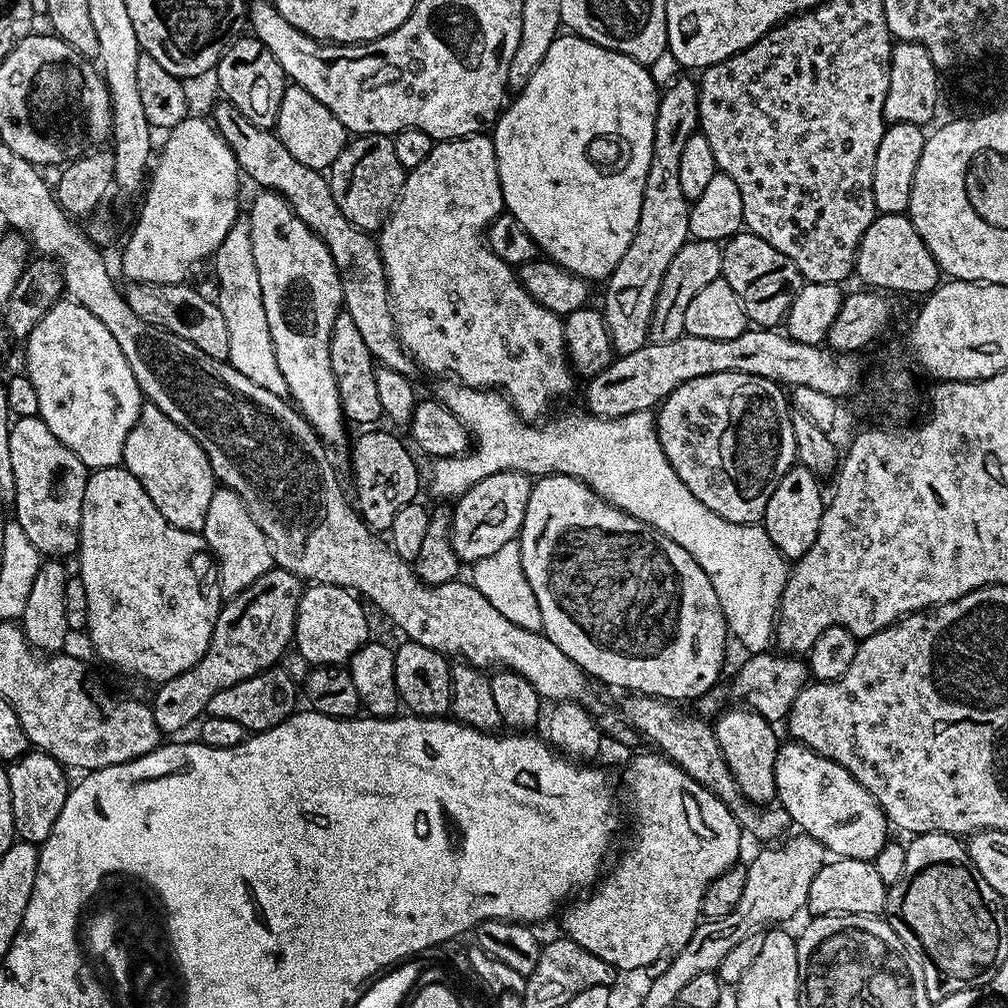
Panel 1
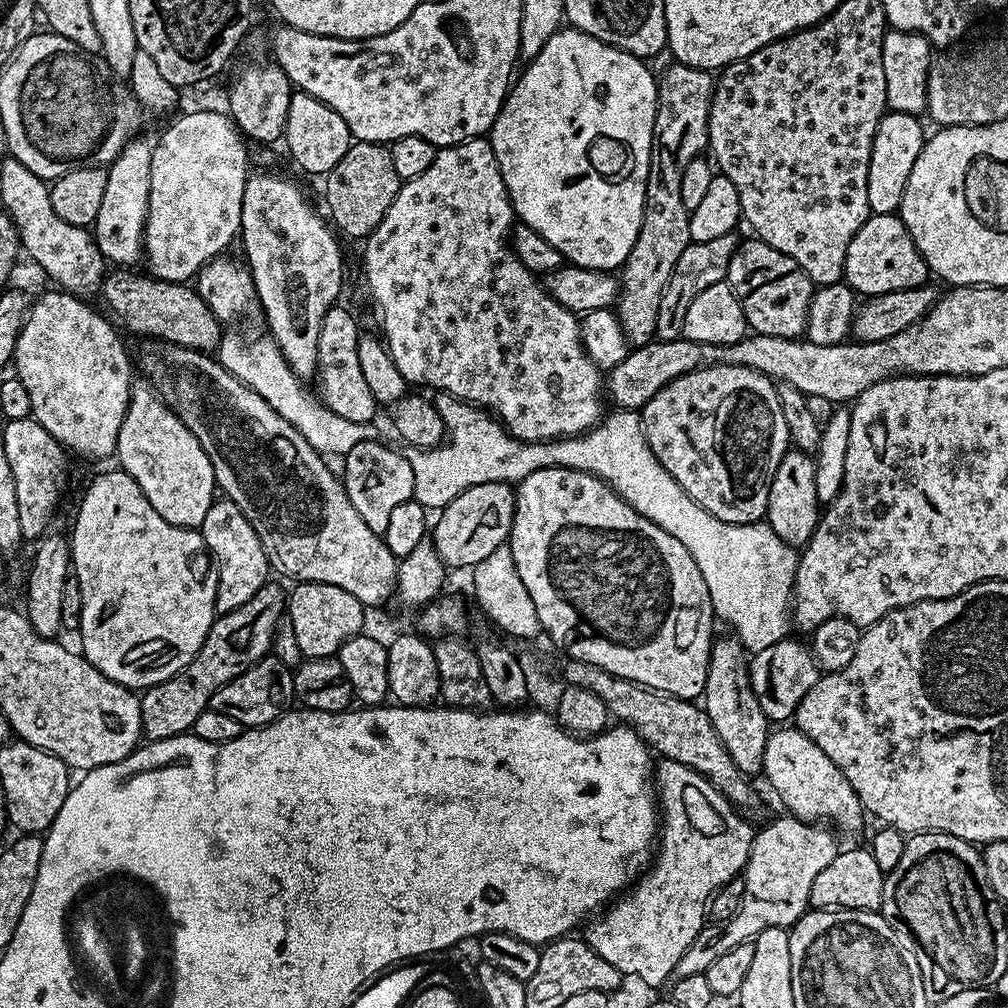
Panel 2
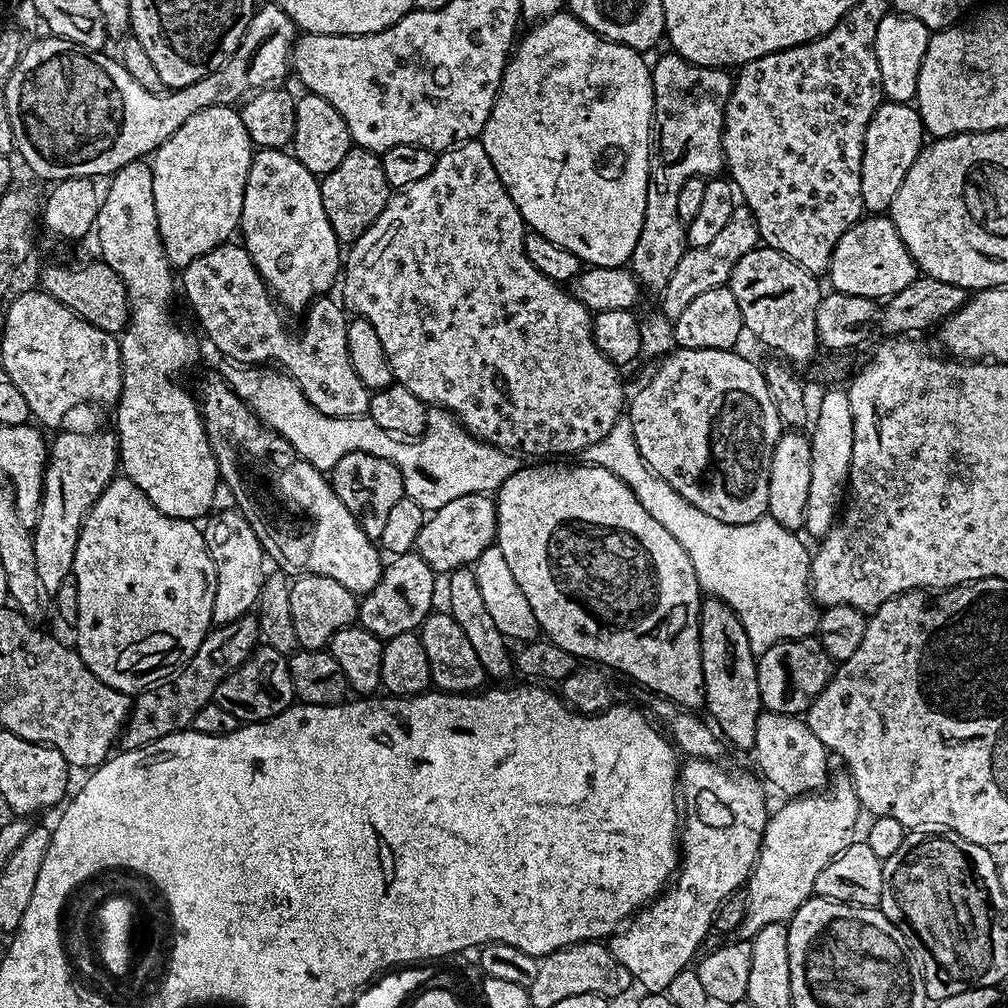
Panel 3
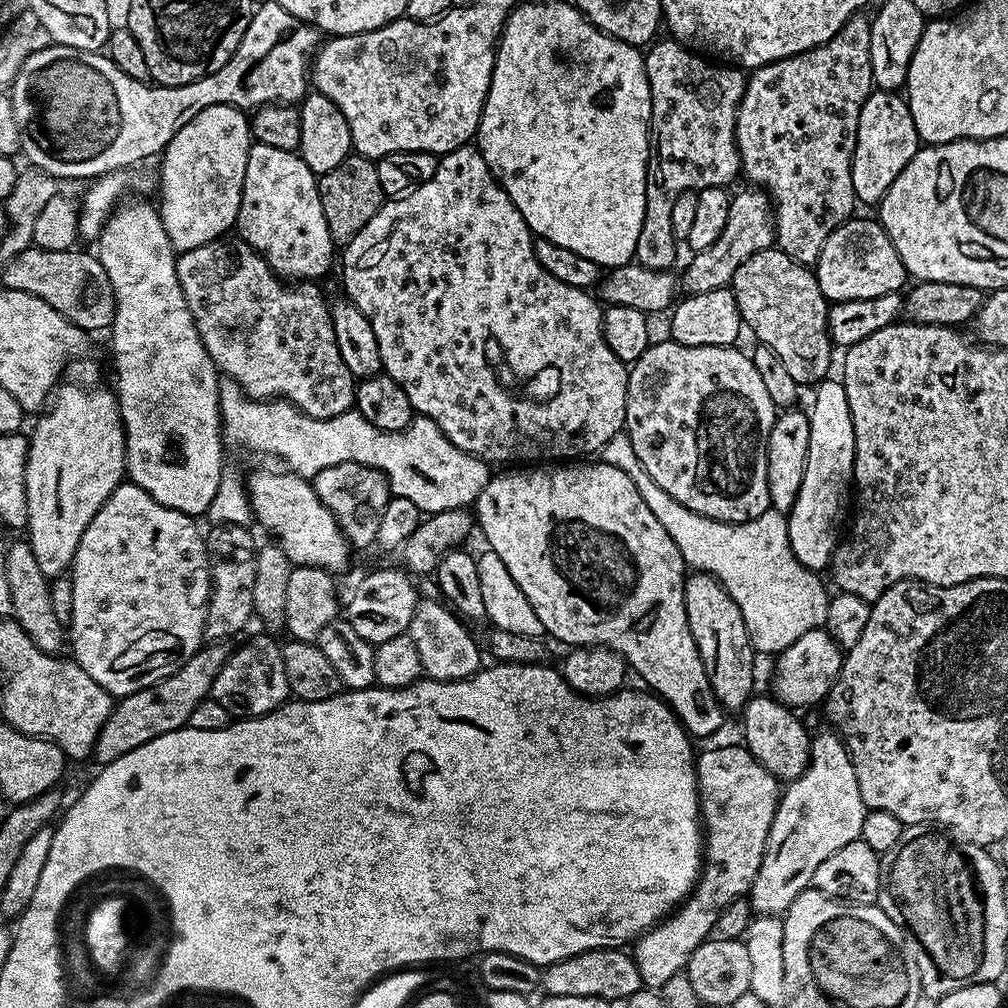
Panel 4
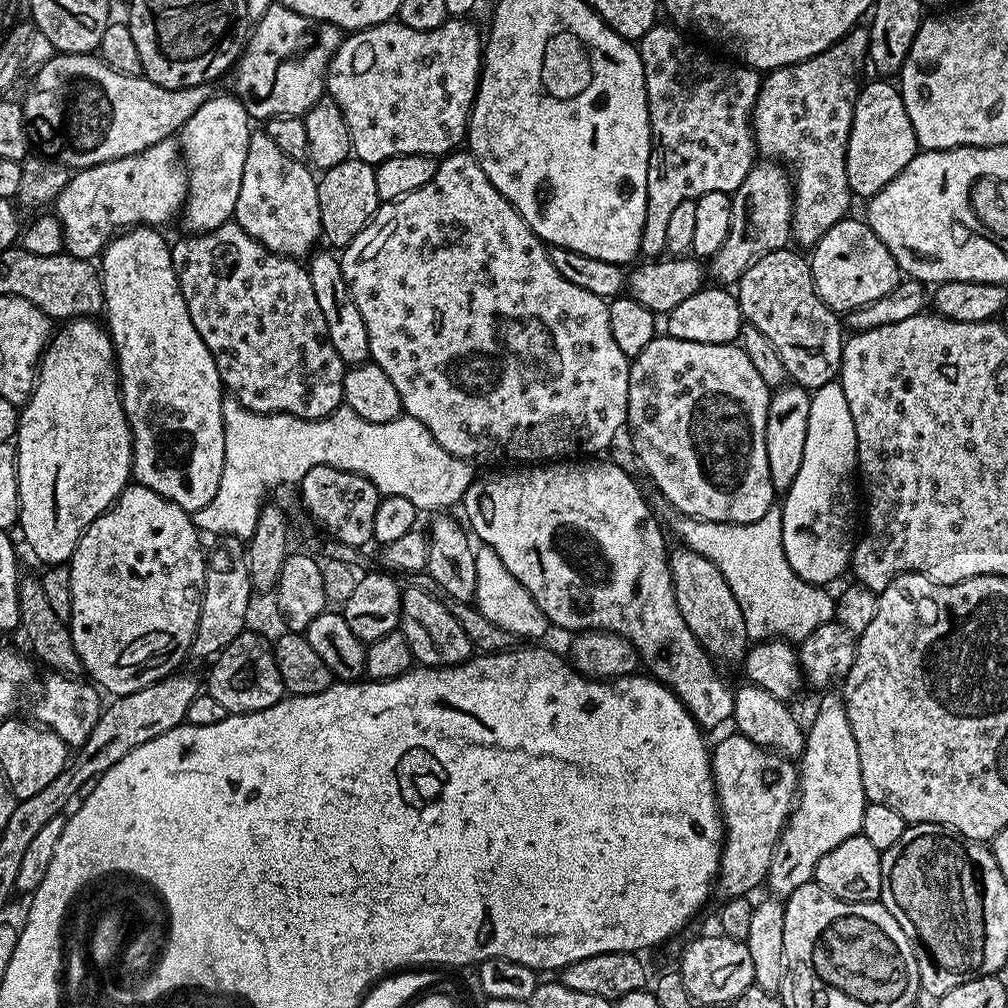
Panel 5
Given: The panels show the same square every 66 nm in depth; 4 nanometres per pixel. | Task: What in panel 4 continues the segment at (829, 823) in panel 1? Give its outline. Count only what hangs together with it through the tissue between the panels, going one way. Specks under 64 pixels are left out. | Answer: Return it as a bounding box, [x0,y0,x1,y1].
[742,695,812,782]

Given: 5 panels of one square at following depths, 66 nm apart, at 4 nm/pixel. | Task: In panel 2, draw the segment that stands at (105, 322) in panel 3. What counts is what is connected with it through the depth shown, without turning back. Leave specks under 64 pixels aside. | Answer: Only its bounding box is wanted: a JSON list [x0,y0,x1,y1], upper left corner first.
[98,270,222,354]

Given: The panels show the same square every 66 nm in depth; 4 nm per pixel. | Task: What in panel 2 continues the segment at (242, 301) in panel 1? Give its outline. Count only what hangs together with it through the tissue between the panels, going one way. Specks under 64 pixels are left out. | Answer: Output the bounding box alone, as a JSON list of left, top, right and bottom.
[218,331,369,454]

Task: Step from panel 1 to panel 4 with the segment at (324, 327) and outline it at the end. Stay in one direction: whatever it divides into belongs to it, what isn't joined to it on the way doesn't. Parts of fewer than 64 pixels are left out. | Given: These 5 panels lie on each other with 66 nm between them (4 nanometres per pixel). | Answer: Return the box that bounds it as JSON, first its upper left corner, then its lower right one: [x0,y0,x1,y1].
[235,143,334,281]

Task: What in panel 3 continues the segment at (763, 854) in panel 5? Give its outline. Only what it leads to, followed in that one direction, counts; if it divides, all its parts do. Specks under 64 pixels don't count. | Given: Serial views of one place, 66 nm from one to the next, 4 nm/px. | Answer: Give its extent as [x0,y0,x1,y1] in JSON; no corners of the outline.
[611,758,770,993]

